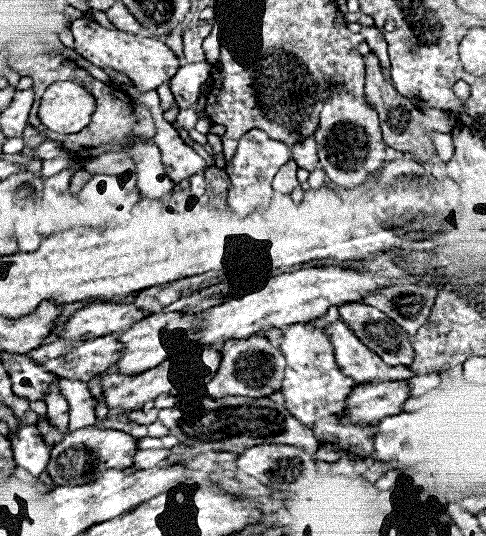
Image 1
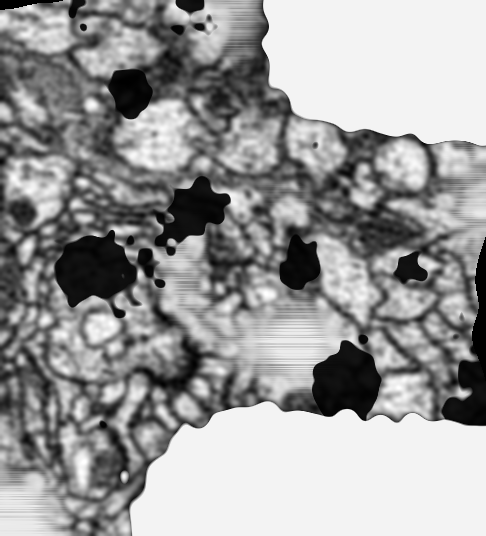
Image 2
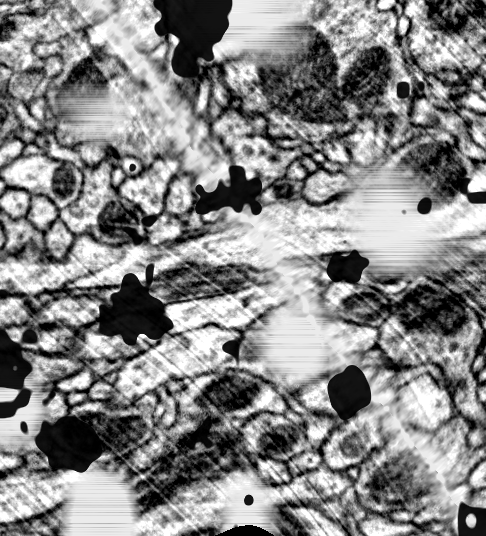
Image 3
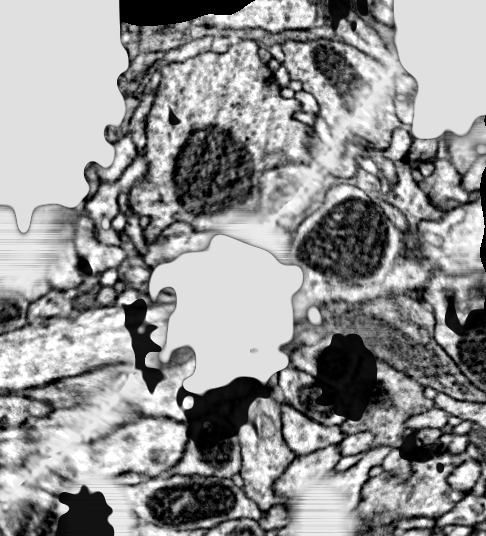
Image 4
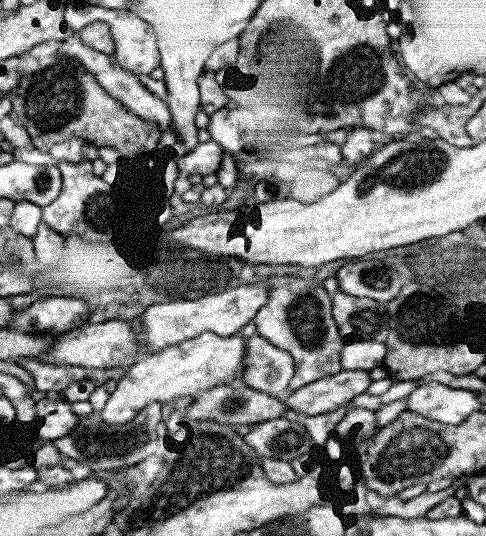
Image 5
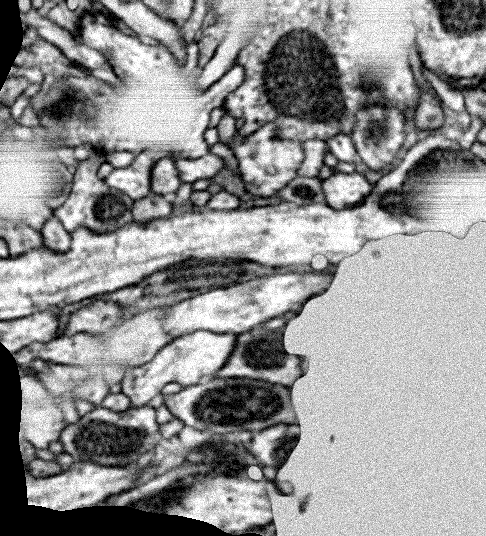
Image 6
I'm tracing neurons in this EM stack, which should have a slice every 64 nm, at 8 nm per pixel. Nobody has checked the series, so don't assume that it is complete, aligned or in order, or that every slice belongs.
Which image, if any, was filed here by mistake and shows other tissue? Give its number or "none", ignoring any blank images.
2

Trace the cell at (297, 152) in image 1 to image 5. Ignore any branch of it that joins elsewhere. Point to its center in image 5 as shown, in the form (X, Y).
(326, 150)

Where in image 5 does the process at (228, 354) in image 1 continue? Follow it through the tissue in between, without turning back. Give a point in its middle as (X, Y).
(268, 370)

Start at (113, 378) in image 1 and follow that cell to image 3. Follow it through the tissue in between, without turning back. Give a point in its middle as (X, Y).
(190, 354)

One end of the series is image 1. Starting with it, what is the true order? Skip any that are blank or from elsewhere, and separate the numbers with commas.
1, 4, 6, 3, 5

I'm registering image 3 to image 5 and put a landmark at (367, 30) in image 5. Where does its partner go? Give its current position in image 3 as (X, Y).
(380, 29)

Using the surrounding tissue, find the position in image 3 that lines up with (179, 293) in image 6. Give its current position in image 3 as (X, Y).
(190, 295)

